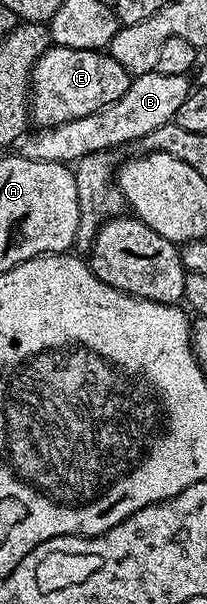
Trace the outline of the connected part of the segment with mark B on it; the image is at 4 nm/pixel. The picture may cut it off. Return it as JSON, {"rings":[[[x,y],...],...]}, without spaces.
{"rings":[[[155,69],[136,75],[130,81],[127,92],[123,92],[115,104],[107,104],[107,108],[91,112],[91,116],[83,116],[79,120],[34,129],[34,134],[26,133],[16,143],[16,153],[27,160],[75,164],[88,154],[112,151],[112,146],[125,146],[128,142],[140,143],[151,132],[155,132],[155,128],[163,128],[163,124],[176,119],[179,104],[187,100],[190,89],[189,74],[164,74]]]}

